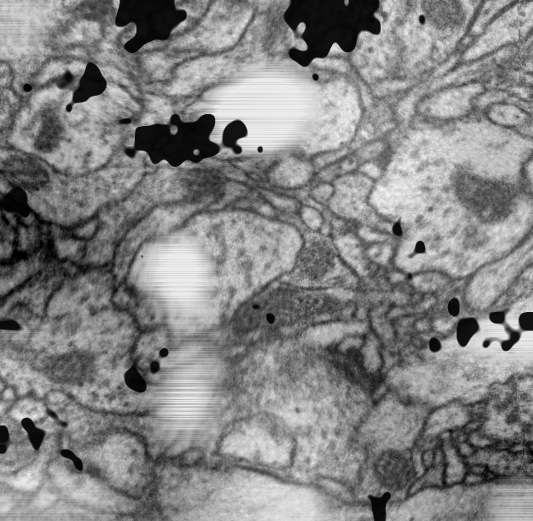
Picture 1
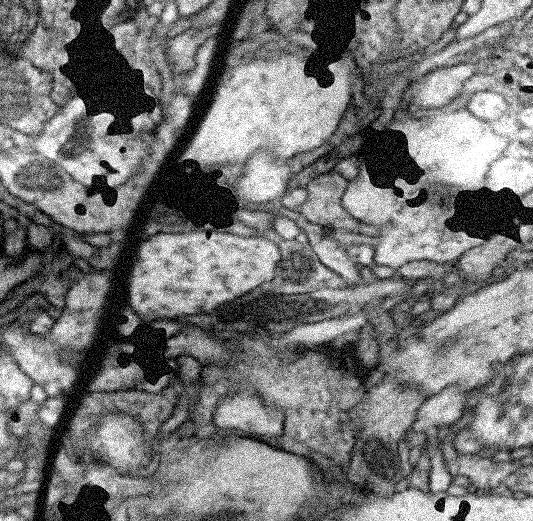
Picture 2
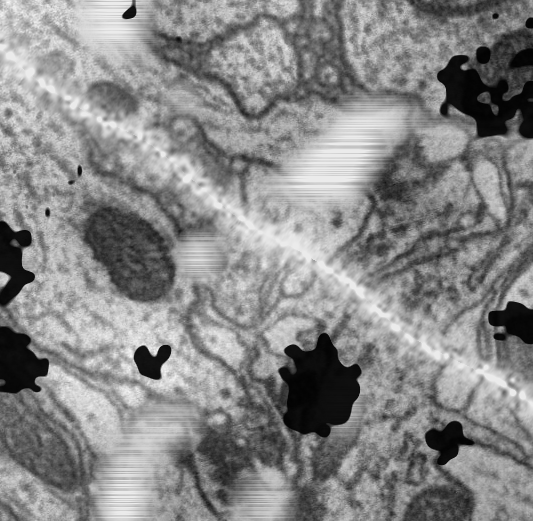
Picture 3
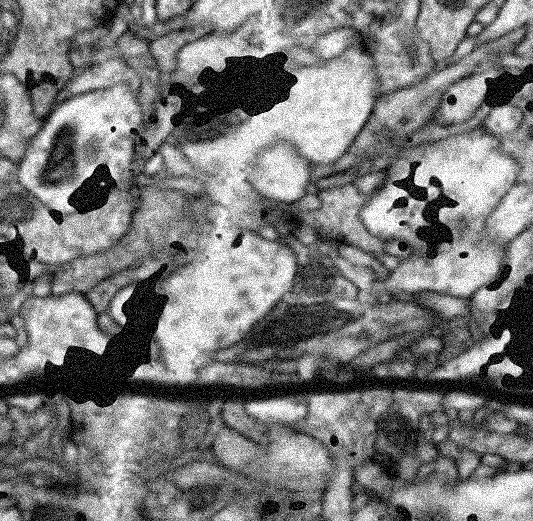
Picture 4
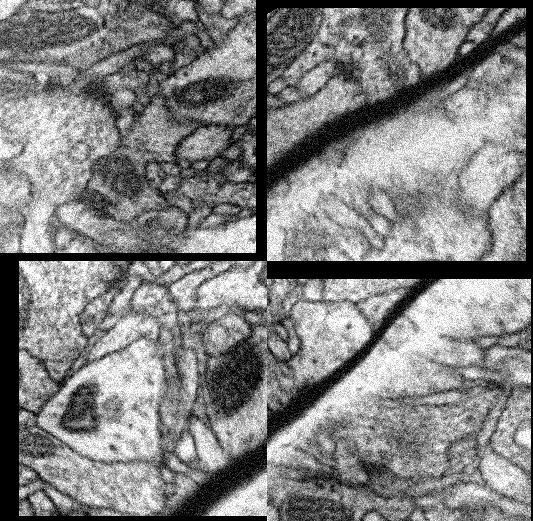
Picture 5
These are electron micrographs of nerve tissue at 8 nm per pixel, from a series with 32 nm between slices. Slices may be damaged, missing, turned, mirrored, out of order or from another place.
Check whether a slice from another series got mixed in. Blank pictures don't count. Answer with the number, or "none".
3

